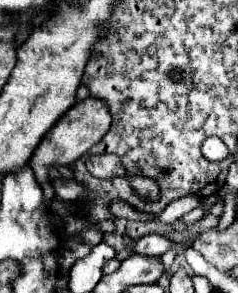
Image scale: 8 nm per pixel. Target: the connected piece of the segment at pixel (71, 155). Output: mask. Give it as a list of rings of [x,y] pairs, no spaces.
[[[88,96],[86,100],[74,104],[54,124],[54,128],[46,134],[46,138],[42,140],[42,144],[38,146],[38,150],[34,152],[34,156],[30,160],[30,168],[34,170],[36,180],[42,182],[42,186],[44,186],[46,200],[52,200],[52,194],[54,194],[54,186],[50,184],[52,182],[50,180],[50,168],[52,166],[70,166],[70,164],[74,164],[82,154],[86,154],[92,146],[96,146],[102,140],[102,136],[110,128],[110,122],[112,122],[112,118],[110,118],[110,112],[108,112],[106,104],[102,100],[98,100],[98,98]]]

